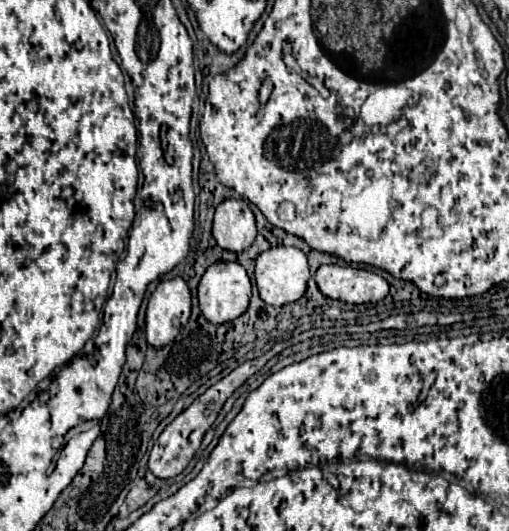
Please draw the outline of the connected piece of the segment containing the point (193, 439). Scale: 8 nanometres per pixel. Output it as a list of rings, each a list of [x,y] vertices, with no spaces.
[[[262,355],[258,359],[252,359],[250,363],[242,363],[242,367],[238,367],[238,371],[232,371],[230,375],[226,375],[226,379],[222,379],[222,383],[214,383],[214,387],[210,387],[210,391],[206,391],[206,395],[200,395],[188,409],[184,409],[164,431],[162,435],[156,439],[152,451],[150,451],[150,459],[148,459],[148,469],[158,477],[158,479],[170,479],[176,477],[178,473],[184,471],[184,467],[190,463],[190,459],[194,457],[194,453],[198,451],[204,433],[212,427],[212,423],[216,421],[220,409],[224,407],[226,399],[248,379],[252,377],[256,371],[260,371],[264,365],[268,363],[268,355]]]

